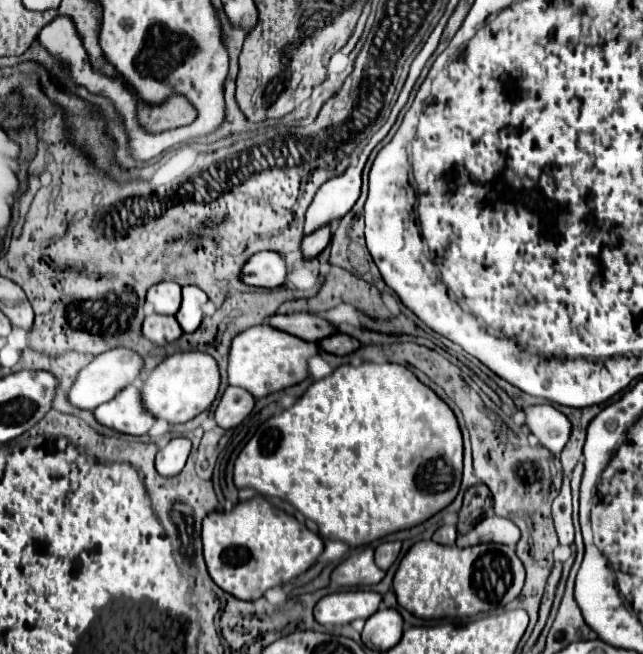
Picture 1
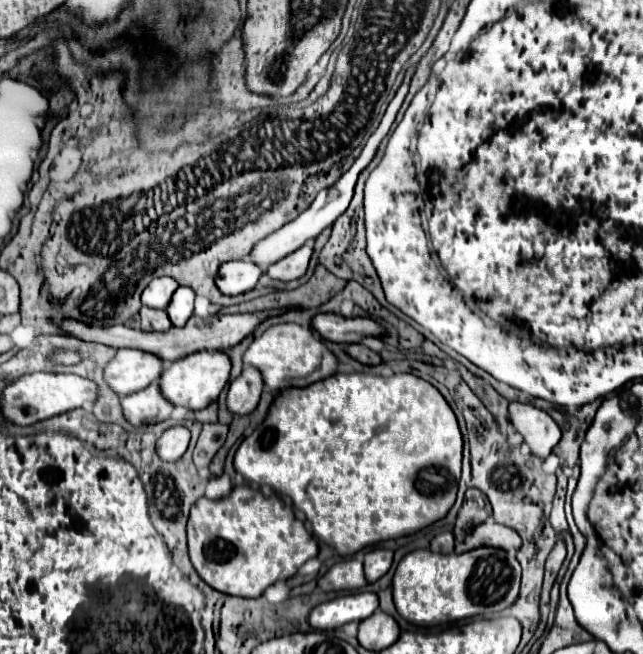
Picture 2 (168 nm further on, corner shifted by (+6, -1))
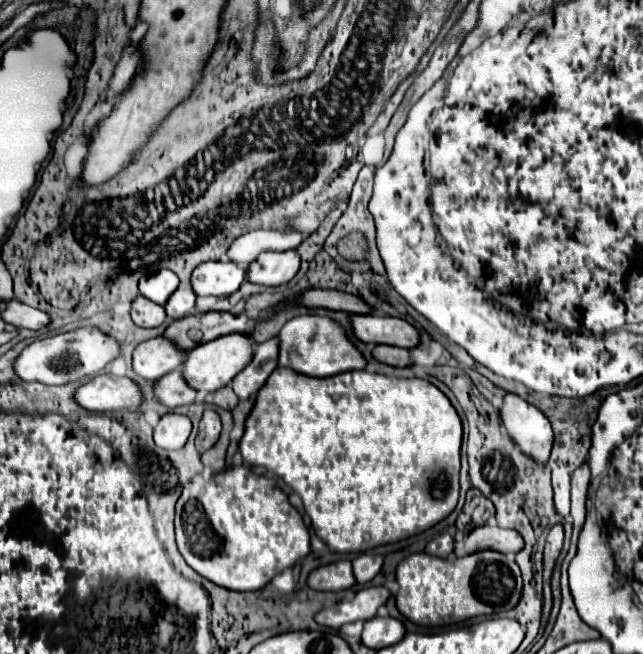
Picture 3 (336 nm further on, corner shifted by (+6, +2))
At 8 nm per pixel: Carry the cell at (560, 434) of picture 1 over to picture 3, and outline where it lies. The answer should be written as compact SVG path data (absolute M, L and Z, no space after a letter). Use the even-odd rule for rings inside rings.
M516 394L504 396L504 406L500 410L502 422L512 436L512 440L522 448L522 452L540 464L546 464L554 444L554 432L550 420L532 404Z

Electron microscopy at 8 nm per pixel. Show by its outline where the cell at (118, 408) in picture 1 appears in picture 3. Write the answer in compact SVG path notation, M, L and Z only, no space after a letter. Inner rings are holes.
M174 370L162 376L154 384L154 396L160 404L168 408L176 408L180 404L190 404L196 398L196 392L192 388L186 388L186 382L182 380L180 370Z

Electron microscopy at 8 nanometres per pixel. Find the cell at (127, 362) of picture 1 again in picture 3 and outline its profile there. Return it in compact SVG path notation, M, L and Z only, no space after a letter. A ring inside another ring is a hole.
M152 338L136 346L132 354L132 368L144 380L160 380L164 374L182 366L184 352L178 352L162 338Z

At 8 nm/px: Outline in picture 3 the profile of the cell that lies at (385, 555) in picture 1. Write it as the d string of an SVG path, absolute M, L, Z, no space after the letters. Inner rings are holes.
M360 554L352 564L354 564L354 576L358 584L370 582L382 568L384 556L382 554Z

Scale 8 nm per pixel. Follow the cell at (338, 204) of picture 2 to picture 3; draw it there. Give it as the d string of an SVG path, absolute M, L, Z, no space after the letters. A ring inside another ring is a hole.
M296 228L288 230L254 230L242 234L234 244L230 246L228 258L236 260L236 264L248 266L256 260L262 252L284 252L298 248L304 240L304 234Z

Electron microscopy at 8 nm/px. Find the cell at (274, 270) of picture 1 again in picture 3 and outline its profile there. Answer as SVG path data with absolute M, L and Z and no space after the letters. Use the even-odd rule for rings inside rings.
M232 260L200 264L192 276L192 288L200 296L228 296L246 280L246 268Z

